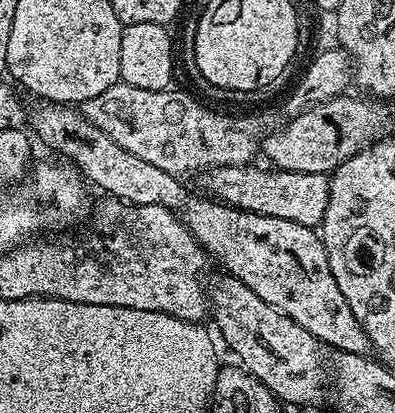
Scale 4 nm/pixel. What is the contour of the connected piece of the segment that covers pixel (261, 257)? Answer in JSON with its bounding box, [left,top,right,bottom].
[29,102,372,356]

